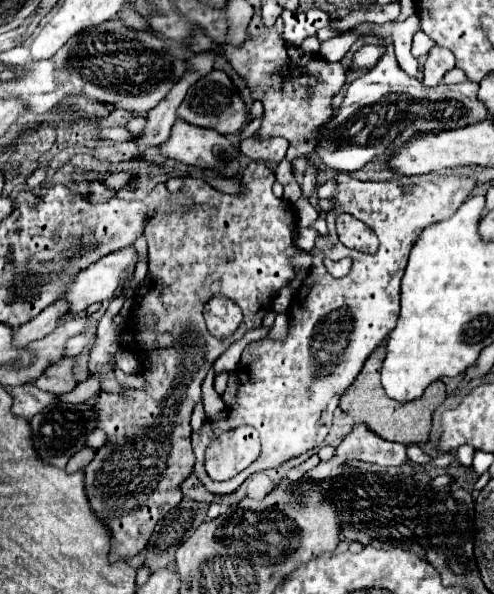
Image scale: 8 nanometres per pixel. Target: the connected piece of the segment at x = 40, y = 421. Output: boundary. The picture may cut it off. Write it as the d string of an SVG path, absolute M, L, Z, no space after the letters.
M52 403L44 411L36 413L36 417L32 417L28 423L32 429L32 441L38 457L42 457L46 465L54 465L58 469L66 467L68 459L84 447L86 435L92 429L96 429L96 417L94 417L92 405L86 405L86 403L80 403L80 405Z

